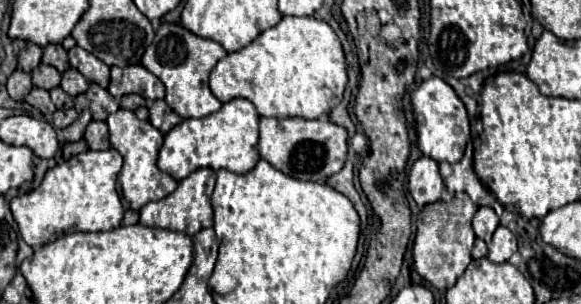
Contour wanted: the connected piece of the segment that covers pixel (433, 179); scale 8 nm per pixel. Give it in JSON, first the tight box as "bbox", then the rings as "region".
{"bbox":[408,157,444,207],"region":[[[420,157],[410,169],[408,189],[418,207],[440,201],[444,191],[444,181],[438,171],[438,163],[430,157]]]}

